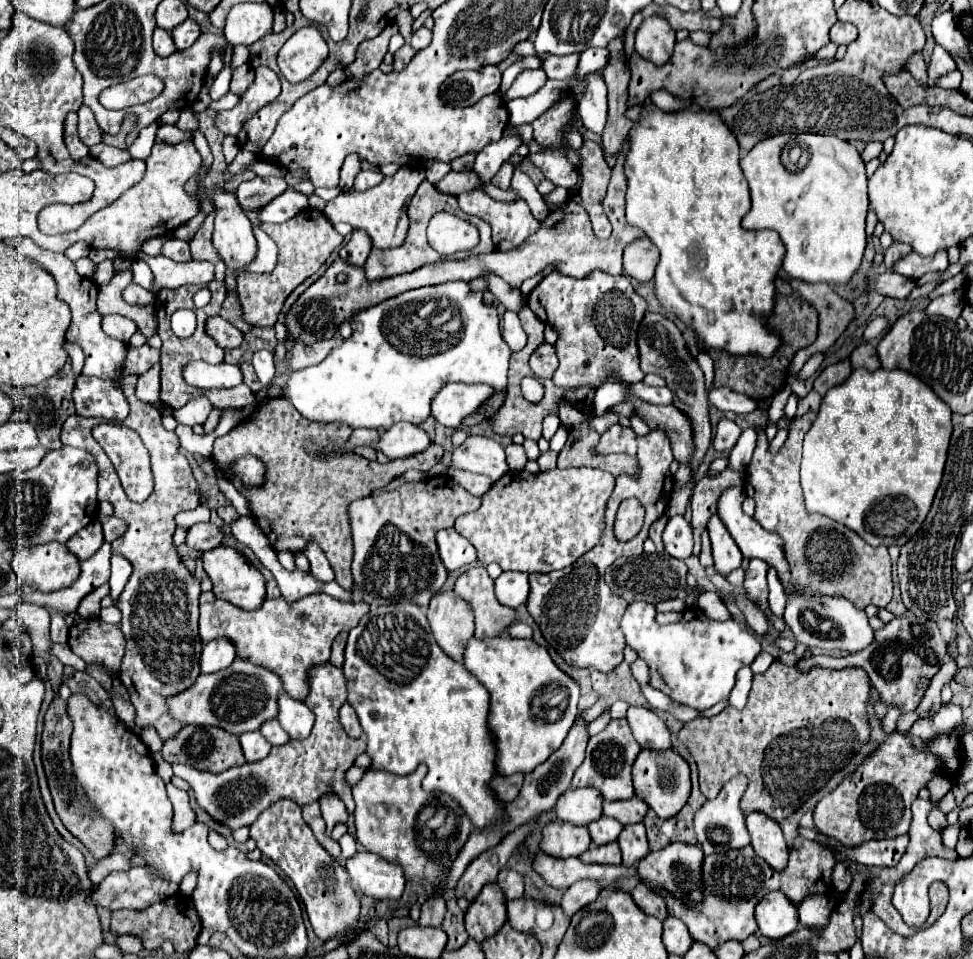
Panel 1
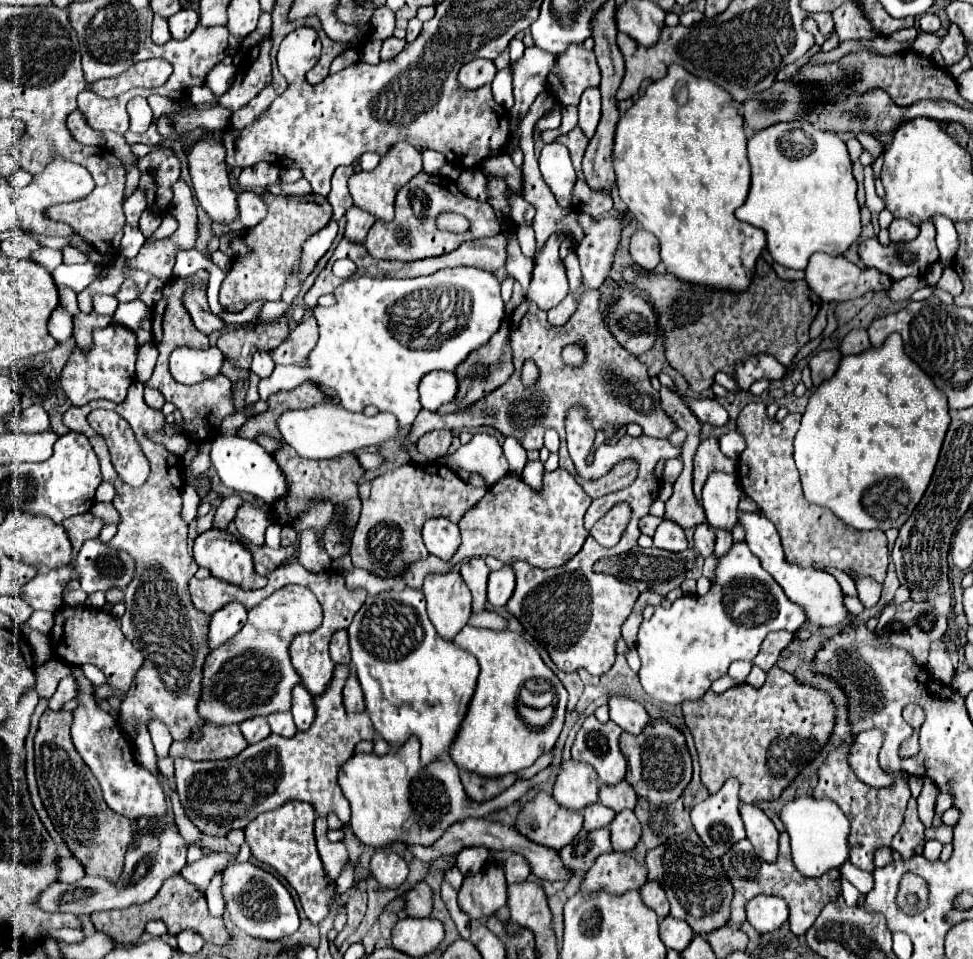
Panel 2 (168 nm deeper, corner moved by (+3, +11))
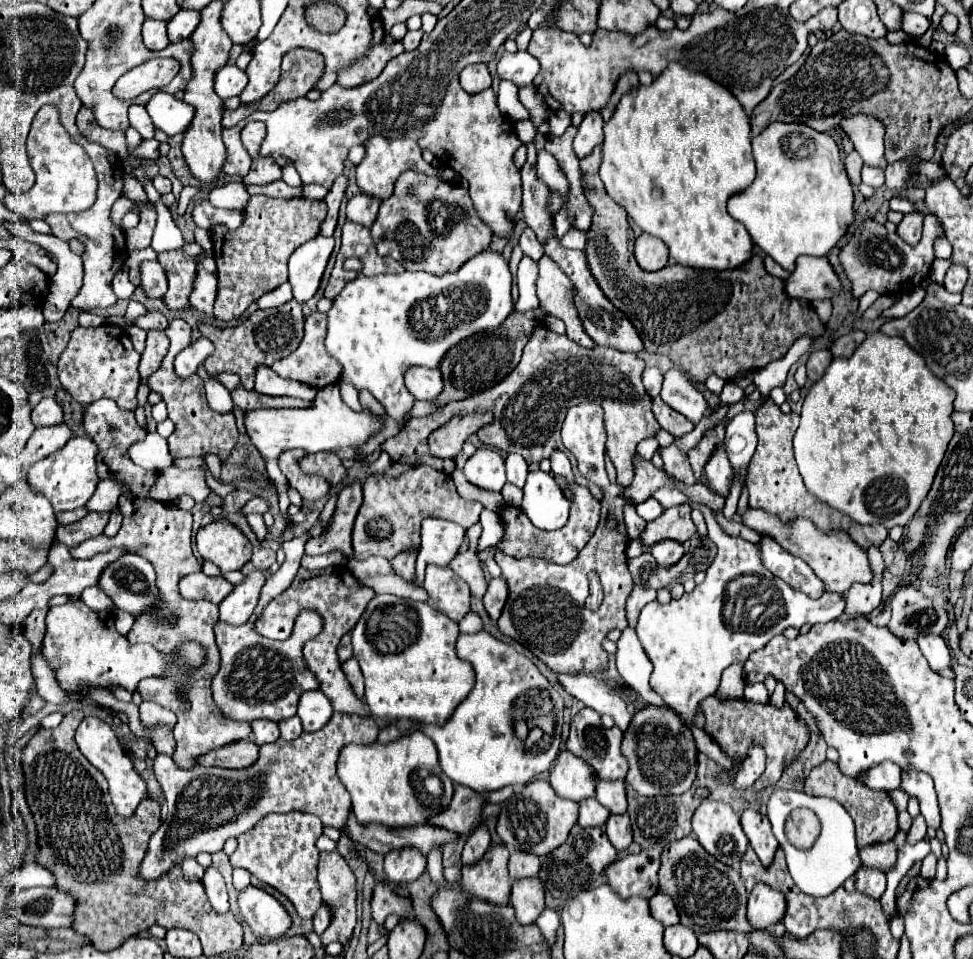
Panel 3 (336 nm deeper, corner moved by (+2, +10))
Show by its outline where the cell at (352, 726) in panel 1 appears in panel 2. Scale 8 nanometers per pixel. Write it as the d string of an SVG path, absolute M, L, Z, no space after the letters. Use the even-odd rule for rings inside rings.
M355 670L349 672L349 678L347 678L345 688L343 688L343 700L345 700L347 712L361 712L361 710L365 710L363 692L361 692L359 680L357 680L357 676L355 676Z

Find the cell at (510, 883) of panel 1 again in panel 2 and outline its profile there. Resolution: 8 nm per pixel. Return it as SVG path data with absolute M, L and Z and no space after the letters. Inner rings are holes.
M511 854L511 856L505 860L505 876L507 876L507 884L525 882L529 874L531 874L531 866L529 866L529 862L527 862L523 856Z

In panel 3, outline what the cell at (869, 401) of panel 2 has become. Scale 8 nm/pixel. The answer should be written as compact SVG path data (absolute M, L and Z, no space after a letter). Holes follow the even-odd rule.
M872 333L864 339L864 343L854 351L852 357L848 359L834 359L830 363L830 369L826 369L822 381L816 381L808 395L804 397L804 403L802 403L802 413L800 413L800 427L794 435L794 457L796 457L796 463L798 463L798 469L800 469L800 475L804 479L804 485L806 489L818 497L820 501L828 503L830 507L842 511L844 515L848 515L850 519L854 519L856 523L862 523L862 525L884 525L886 529L892 529L894 525L906 525L912 515L918 511L922 499L926 497L926 493L930 491L932 487L932 481L934 481L934 475L936 475L936 469L938 465L942 463L942 457L946 453L946 447L952 439L952 433L954 433L954 423L950 419L950 413L954 411L952 409L952 401L954 401L954 391L944 385L938 377L934 377L934 373L930 373L930 369L926 367L926 363L922 361L922 357L918 353L914 353L914 349L908 347L908 343L902 339L902 337L888 337L888 335L882 335L882 333Z

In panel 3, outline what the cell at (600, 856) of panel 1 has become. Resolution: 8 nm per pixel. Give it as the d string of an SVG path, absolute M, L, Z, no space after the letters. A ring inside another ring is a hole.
M574 825L568 841L546 857L546 863L540 871L540 877L542 877L544 887L556 899L570 899L576 893L588 889L600 877L604 867L616 859L616 855L618 855L618 851L614 849L614 845L610 845L606 831L602 827L586 827L584 829L580 825Z

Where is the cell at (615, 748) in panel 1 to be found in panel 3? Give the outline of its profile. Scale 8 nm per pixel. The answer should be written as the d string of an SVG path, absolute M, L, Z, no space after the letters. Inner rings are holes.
M584 707L574 719L572 719L572 727L570 727L570 737L566 741L568 751L572 751L576 757L582 757L596 773L596 777L600 781L616 781L616 779L624 779L626 771L628 771L628 763L620 753L620 741L622 741L622 731L618 727L602 727L600 723L600 715L590 709Z

